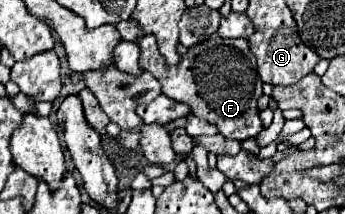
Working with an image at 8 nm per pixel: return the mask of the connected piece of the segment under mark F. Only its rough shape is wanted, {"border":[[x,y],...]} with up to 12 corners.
{"border":[[215,33],[167,65],[153,35],[141,67],[223,137],[263,129],[263,83],[245,39]]}

